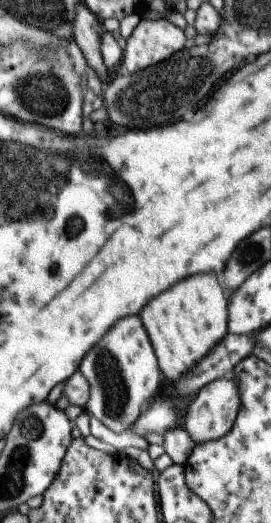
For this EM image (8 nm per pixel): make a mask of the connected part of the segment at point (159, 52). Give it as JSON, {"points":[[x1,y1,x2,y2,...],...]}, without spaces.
{"points":[[141,18,126,39,122,65,127,73,136,73,167,60,188,44,183,31,170,21]]}

